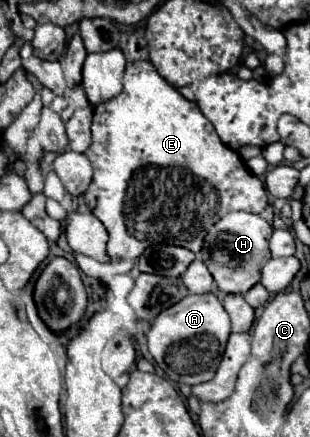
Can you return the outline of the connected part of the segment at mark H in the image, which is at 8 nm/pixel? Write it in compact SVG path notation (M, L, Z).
M229 212L223 216L203 242L203 262L207 264L215 284L223 294L247 292L261 278L261 266L269 260L269 236L273 228L259 214L253 212Z

